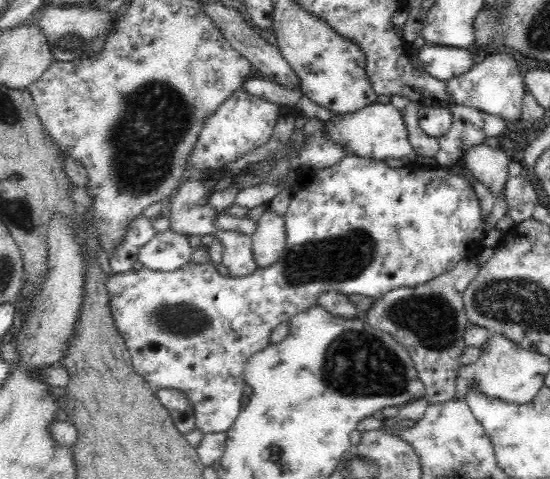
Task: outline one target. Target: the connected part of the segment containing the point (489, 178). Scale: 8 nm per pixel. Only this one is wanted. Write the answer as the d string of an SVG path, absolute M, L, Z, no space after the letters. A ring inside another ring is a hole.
M482 143L468 148L462 158L465 170L487 186L496 198L494 209L486 216L486 224L483 225L484 234L487 234L496 228L496 222L508 211L502 190L508 180L509 152L504 147L491 147Z

